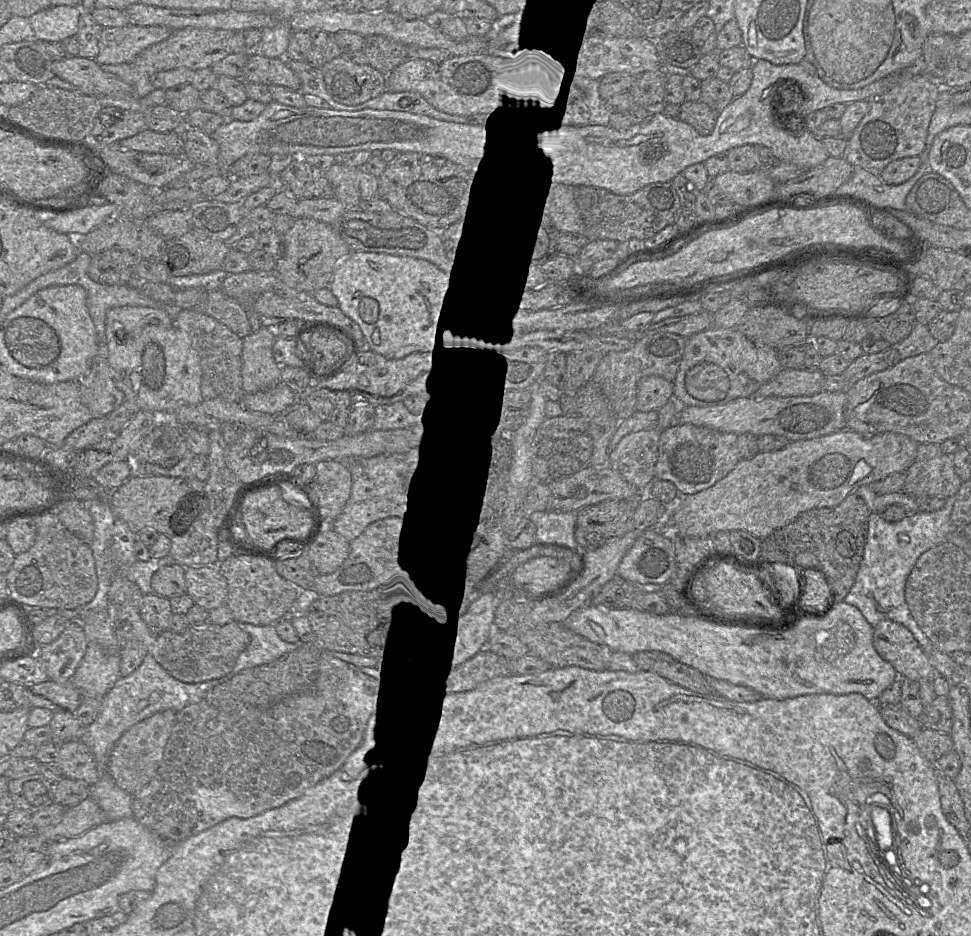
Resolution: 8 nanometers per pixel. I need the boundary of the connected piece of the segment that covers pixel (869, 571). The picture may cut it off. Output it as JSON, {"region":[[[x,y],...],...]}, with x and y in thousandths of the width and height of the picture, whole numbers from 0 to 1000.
{"region":[[[982,530],[976,531],[968,545],[934,549],[922,559],[913,558],[906,549],[896,547],[886,607],[878,627],[869,639],[869,643],[882,649],[899,670],[908,662],[919,662],[932,669],[955,700],[960,698],[962,691],[937,655],[932,641],[932,624],[947,593],[976,579],[976,573],[982,569],[978,558],[981,540]]]}

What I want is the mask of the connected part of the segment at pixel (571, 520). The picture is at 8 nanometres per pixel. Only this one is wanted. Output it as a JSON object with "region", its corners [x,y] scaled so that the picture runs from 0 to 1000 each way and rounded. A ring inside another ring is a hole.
{"region":[[[547,545],[544,552],[552,561],[551,581],[572,579],[586,584],[597,584],[592,576],[593,547]]]}

